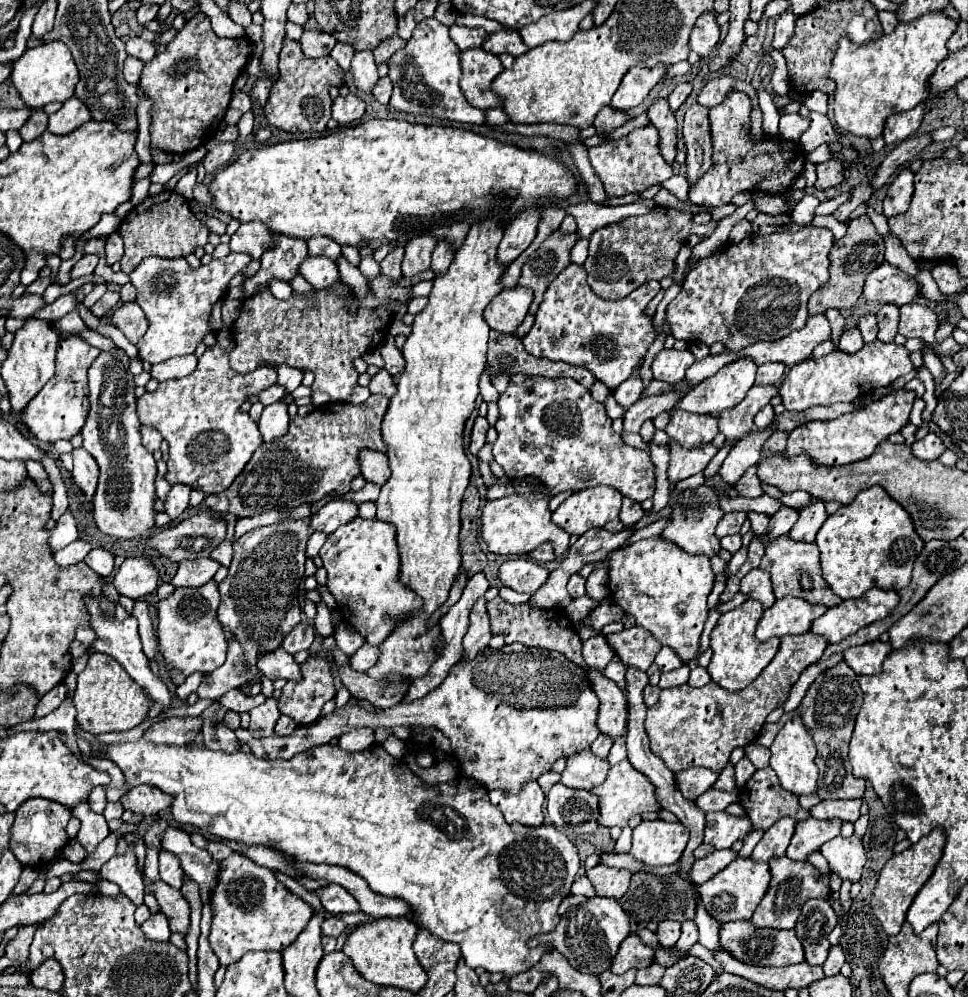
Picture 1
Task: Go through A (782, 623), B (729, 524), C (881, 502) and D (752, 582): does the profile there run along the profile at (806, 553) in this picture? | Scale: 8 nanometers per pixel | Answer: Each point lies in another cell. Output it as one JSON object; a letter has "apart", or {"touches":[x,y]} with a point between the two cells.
{"A":{"touches":[805,599]},"B":"apart","C":{"touches":[822,574]},"D":{"touches":[770,580]}}

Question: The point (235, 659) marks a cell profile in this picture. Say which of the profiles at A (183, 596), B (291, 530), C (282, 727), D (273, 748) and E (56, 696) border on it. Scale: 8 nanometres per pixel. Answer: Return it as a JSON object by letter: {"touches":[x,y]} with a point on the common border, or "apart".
{"A":{"touches":[218,666]},"B":{"touches":[243,659]},"C":"apart","D":"apart","E":"apart"}

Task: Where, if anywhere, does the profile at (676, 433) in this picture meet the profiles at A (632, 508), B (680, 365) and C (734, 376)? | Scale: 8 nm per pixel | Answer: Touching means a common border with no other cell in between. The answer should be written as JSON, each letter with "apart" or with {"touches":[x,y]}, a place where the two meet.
{"A":"apart","B":"apart","C":{"touches":[695,413]}}

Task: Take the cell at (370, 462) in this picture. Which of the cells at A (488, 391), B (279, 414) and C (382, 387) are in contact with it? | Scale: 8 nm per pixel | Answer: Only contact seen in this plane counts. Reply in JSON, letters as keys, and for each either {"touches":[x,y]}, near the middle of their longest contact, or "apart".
{"A":"apart","B":"apart","C":"apart"}

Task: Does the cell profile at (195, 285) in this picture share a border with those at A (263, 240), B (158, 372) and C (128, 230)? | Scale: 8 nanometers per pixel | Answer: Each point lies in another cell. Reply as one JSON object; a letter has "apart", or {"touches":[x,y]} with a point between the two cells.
{"A":{"touches":[244,253]},"B":{"touches":[173,357]},"C":{"touches":[159,256]}}

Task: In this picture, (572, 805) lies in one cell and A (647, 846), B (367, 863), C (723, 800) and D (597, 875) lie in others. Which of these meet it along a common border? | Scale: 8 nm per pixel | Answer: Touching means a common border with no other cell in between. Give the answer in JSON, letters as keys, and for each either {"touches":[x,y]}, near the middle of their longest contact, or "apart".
{"A":"apart","B":{"touches":[560,830]},"C":"apart","D":"apart"}

